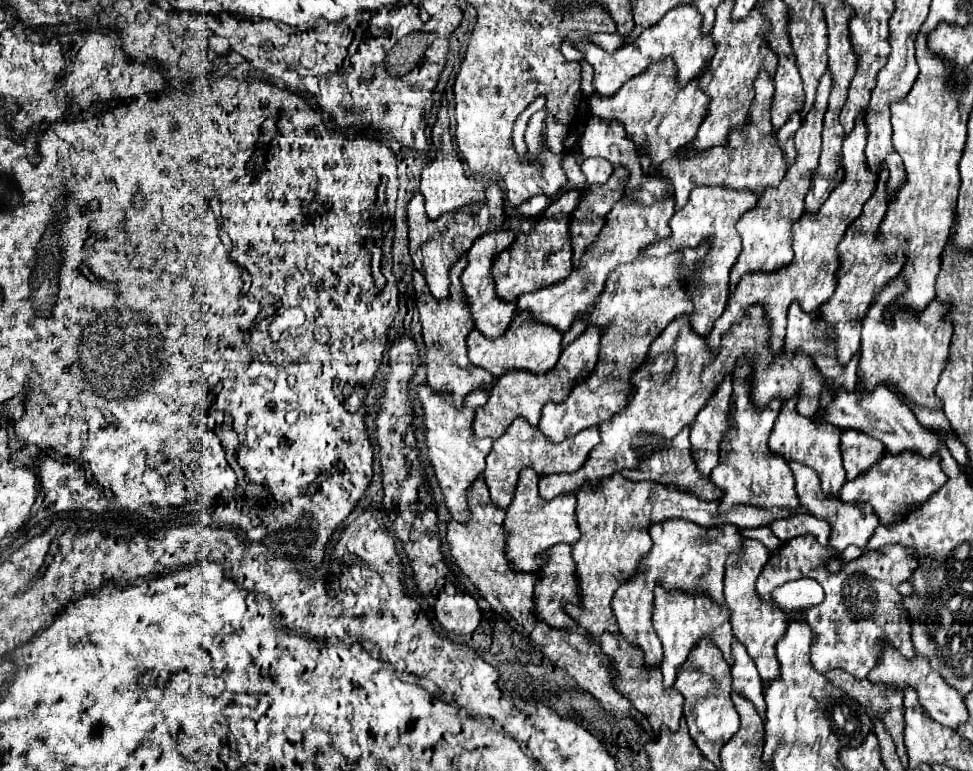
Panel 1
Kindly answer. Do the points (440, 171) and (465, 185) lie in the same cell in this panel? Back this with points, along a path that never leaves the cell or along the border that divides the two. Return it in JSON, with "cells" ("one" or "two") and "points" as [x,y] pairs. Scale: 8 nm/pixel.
{"cells":"one","points":[[453,180]]}

